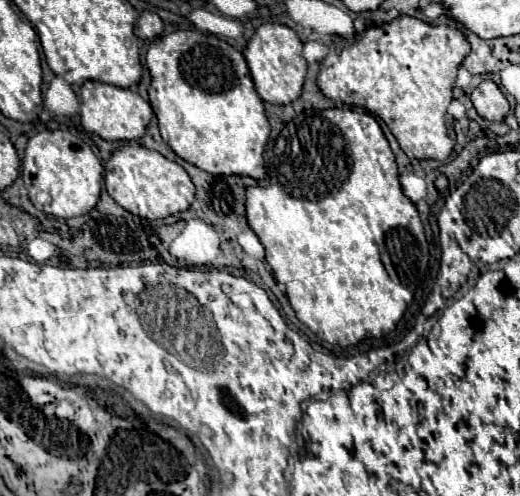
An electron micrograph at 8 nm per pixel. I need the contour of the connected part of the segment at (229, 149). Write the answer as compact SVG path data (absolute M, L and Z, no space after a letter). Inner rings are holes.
M177 30L151 42L147 50L147 68L151 72L151 108L159 120L163 140L173 148L177 156L217 176L251 176L255 180L266 178L263 152L271 130L265 116L263 100L259 98L251 80L249 66L237 48L207 32Z

